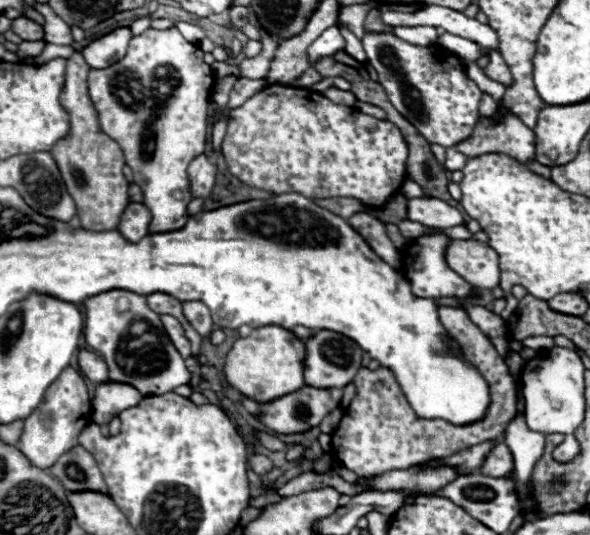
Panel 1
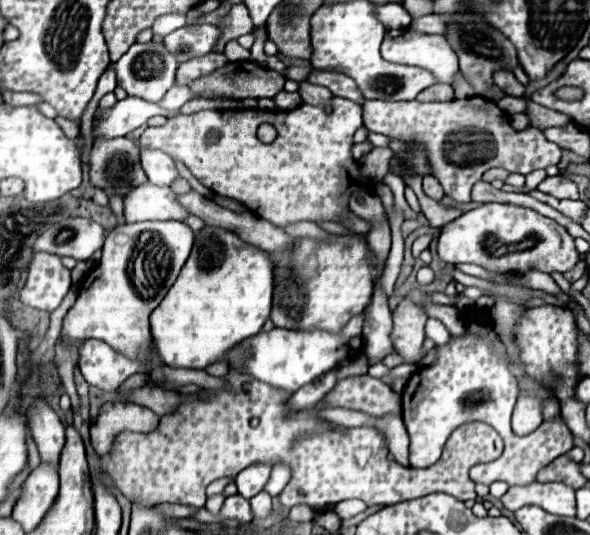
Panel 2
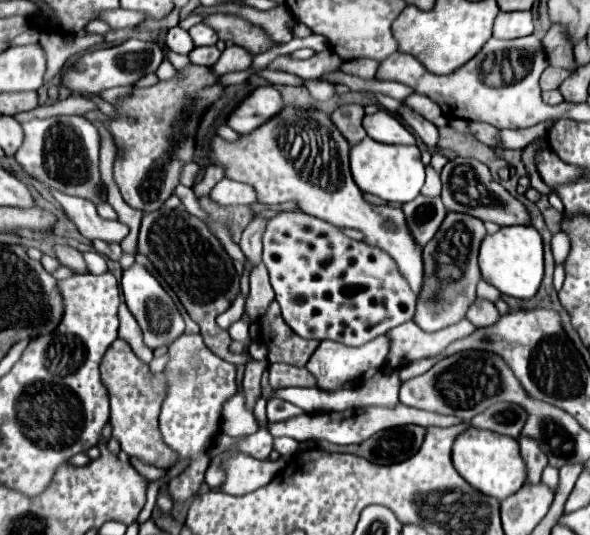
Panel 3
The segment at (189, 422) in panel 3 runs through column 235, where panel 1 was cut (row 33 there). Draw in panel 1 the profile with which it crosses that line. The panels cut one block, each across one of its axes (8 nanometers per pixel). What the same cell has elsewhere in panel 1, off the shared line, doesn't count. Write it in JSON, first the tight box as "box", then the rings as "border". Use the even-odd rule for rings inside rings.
{"box":[362,32,482,148],"border":[[[366,32],[362,46],[368,64],[378,72],[378,82],[394,108],[430,142],[450,148],[470,136],[478,122],[478,104],[482,92],[466,76],[464,64],[440,44],[414,46],[394,36],[394,32]]]}

